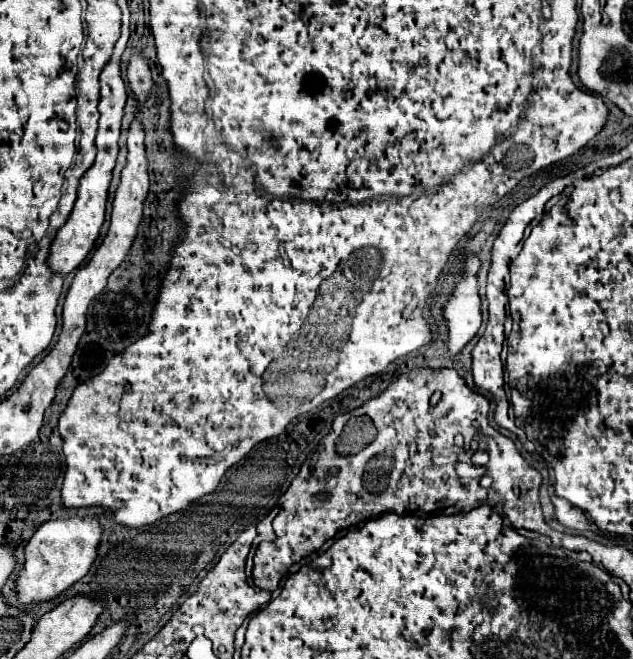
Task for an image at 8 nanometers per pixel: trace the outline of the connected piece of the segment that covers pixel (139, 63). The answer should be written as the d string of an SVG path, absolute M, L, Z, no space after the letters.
M134 53L130 63L128 63L128 81L130 81L130 87L140 101L144 101L146 95L150 93L150 89L154 87L150 67L140 53Z

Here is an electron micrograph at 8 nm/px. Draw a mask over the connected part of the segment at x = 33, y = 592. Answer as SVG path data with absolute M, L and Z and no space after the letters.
M70 517L48 521L38 527L28 545L24 547L24 567L18 571L14 579L14 591L18 595L18 603L22 605L38 605L44 601L56 599L68 587L72 587L78 579L82 579L90 565L96 559L96 547L100 543L102 529L98 519L94 517Z

